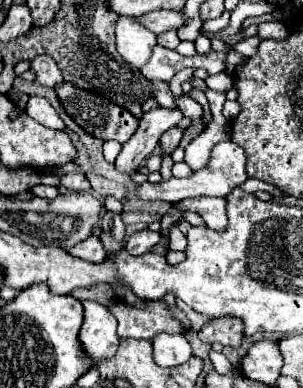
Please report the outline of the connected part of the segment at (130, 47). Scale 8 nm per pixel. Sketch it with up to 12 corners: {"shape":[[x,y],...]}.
{"shape":[[129,16],[115,22],[117,50],[135,68],[147,64],[155,34]]}

